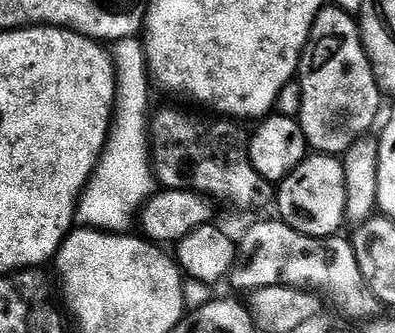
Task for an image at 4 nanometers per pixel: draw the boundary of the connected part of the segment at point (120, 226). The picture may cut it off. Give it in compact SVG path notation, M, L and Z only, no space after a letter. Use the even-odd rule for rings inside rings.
M137 36L125 37L113 46L112 56L118 75L118 96L110 138L94 176L78 202L77 220L83 226L99 231L126 231L130 219L141 210L155 192L156 178L150 167L148 114L151 112L150 85L152 74L146 60L143 42ZM147 112L147 113L146 113Z

